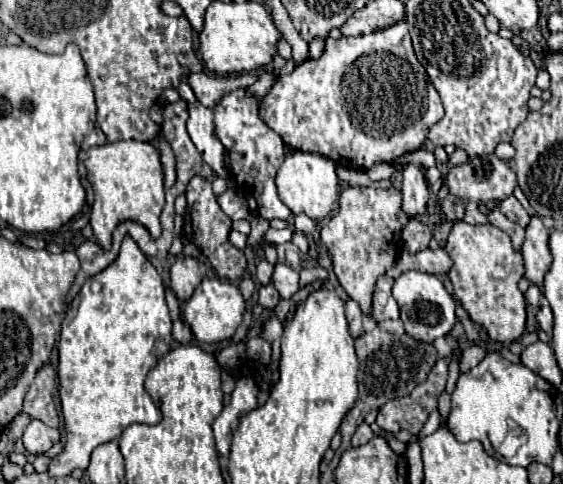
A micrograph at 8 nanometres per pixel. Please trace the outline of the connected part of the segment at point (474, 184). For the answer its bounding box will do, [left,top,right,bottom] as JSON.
[448,154,516,224]

